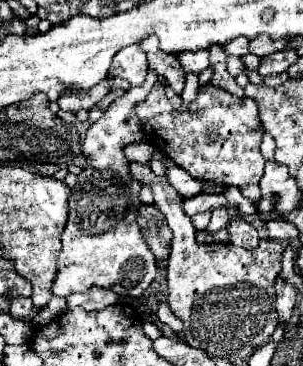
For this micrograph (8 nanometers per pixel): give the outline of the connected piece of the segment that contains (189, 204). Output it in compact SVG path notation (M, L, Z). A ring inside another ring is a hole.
M197 194L193 198L185 198L181 208L185 210L187 216L193 216L193 214L199 214L199 212L205 212L209 208L217 208L217 206L235 206L235 204L229 204L225 200L223 194Z

